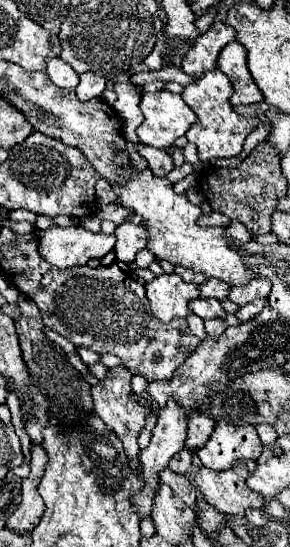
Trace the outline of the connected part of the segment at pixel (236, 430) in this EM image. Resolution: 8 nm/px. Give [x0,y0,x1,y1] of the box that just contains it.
[198,421,262,471]

